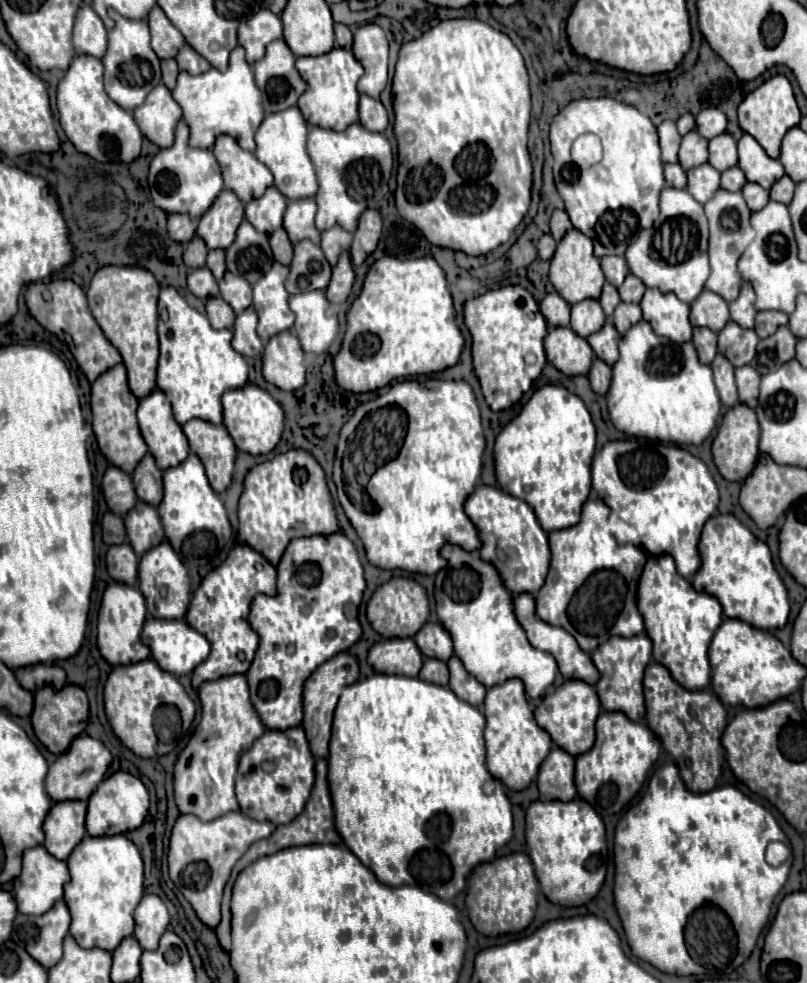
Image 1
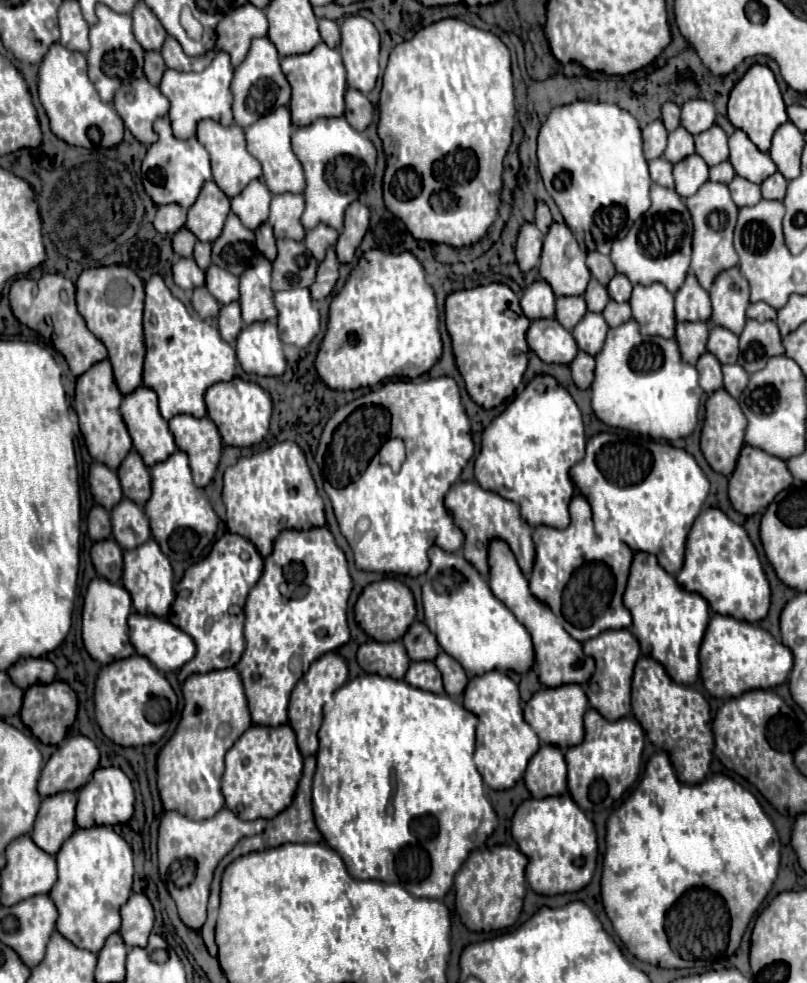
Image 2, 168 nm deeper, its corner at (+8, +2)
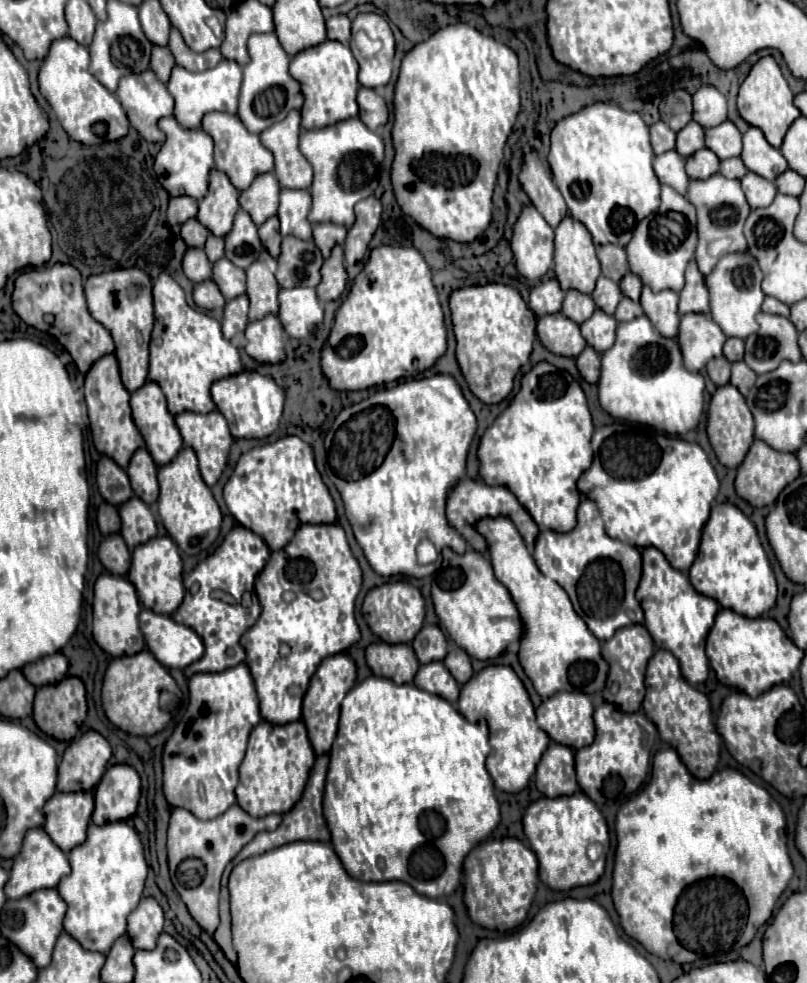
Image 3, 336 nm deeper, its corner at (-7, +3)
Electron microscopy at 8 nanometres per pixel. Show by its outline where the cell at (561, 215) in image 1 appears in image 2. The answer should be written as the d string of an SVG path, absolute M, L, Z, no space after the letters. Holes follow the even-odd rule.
M546 203L536 205L536 221L534 223L542 233L548 233L548 229L552 225L552 215L550 215L550 209L546 207Z

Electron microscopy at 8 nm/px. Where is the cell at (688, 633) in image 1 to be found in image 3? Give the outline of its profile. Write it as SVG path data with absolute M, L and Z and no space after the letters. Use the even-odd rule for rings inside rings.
M645 548L641 552L641 556L643 556L643 576L641 576L641 582L637 588L637 600L645 612L645 622L643 622L645 628L651 632L651 638L657 648L669 650L679 660L681 672L689 684L705 682L707 674L709 674L709 660L705 654L705 638L707 638L707 632L711 630L711 624L719 610L719 604L715 600L711 600L709 596L695 592L695 588L691 588L689 578L683 572L671 568L671 564L667 564L665 556L657 548Z

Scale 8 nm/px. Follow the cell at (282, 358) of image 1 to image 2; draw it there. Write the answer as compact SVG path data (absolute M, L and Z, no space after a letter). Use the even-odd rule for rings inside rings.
M274 321L244 327L236 341L236 353L246 373L278 377L286 371L286 357L282 353L280 333Z

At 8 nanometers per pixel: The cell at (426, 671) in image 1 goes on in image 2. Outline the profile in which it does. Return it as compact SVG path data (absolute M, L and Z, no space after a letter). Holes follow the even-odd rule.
M414 661L404 677L410 685L420 685L420 689L432 689L432 693L444 693L442 675L432 661Z

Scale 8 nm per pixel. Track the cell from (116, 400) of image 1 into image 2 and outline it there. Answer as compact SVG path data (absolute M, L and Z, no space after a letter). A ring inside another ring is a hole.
M108 359L96 363L92 369L88 369L88 373L78 377L74 405L76 405L76 413L80 419L80 431L84 435L86 447L96 461L108 465L114 471L120 467L120 463L132 449L132 437L120 415L120 403L122 403L122 393L116 387L112 365Z

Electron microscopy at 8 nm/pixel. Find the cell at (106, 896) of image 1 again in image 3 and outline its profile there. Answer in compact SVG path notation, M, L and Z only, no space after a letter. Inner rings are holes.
M89 822L87 840L69 852L71 874L57 884L59 896L67 902L63 928L83 948L109 952L111 944L125 934L127 916L141 900L147 878L147 862L143 844L133 826L125 822L97 826Z

